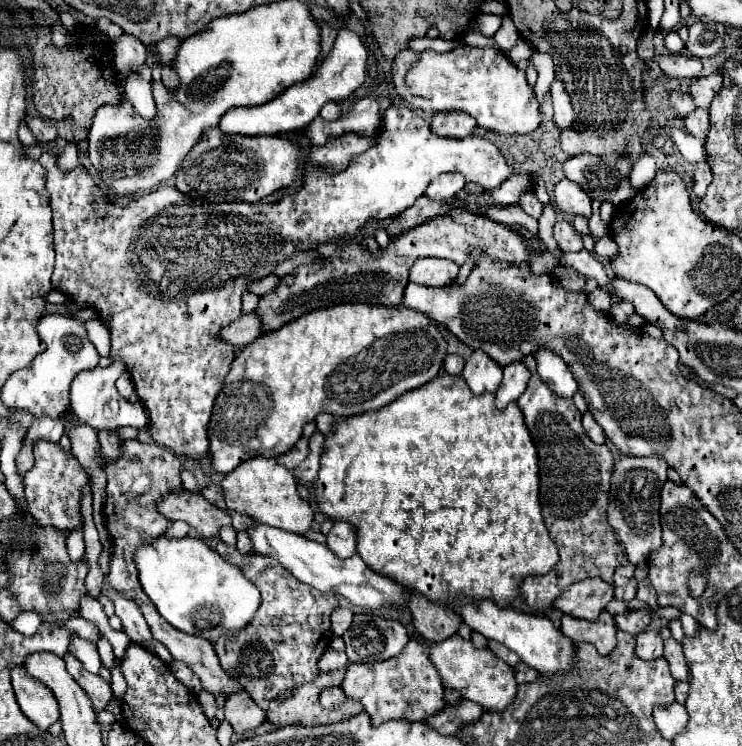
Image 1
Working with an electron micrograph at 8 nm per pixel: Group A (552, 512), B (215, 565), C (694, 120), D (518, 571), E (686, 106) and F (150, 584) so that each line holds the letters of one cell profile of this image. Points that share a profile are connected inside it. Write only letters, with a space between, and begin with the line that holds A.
A
B F
C
D
E

